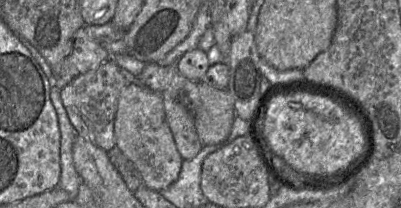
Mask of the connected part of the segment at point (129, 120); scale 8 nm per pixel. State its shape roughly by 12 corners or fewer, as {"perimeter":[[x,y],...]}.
{"perimeter":[[120,92],[116,146],[142,185],[160,192],[182,166],[163,96]]}

